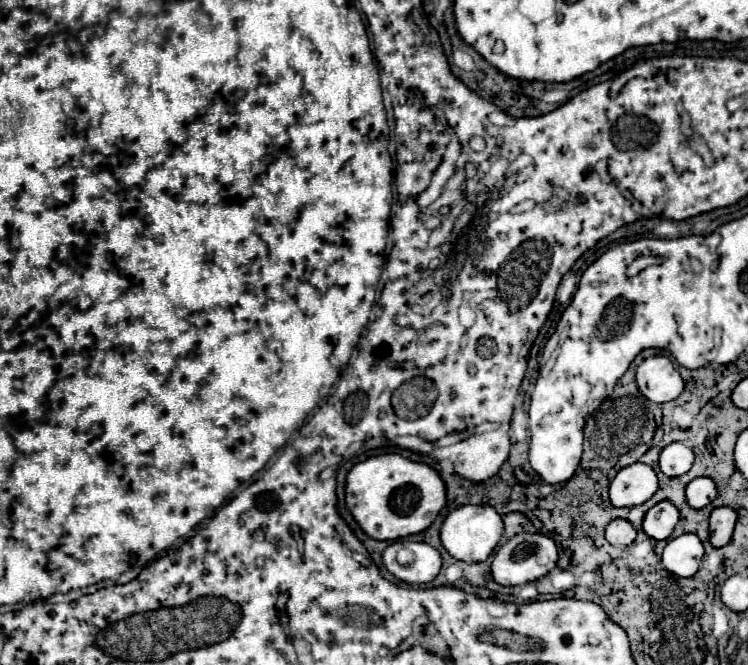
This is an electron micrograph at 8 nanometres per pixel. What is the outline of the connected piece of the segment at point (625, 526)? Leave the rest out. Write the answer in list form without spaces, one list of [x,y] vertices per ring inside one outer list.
[[[613,519],[605,529],[605,539],[611,545],[631,545],[635,537],[637,537],[637,531],[625,519]]]

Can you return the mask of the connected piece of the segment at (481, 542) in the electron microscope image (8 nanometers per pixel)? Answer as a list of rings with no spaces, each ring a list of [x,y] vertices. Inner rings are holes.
[[[463,505],[453,509],[443,525],[441,525],[441,543],[447,549],[447,553],[459,561],[465,563],[479,563],[485,561],[493,549],[497,547],[499,539],[503,535],[503,521],[499,513],[489,505]]]

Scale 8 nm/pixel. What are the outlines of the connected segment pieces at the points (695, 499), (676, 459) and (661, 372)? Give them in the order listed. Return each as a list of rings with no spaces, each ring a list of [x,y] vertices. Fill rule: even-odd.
[[[697,477],[687,485],[685,495],[687,495],[687,505],[691,505],[693,509],[703,509],[717,497],[717,489],[713,479]]]
[[[671,443],[661,451],[659,467],[667,477],[681,477],[693,465],[693,451],[683,443]]]
[[[655,355],[637,367],[637,387],[649,401],[667,403],[677,399],[685,385],[673,361],[665,355]]]

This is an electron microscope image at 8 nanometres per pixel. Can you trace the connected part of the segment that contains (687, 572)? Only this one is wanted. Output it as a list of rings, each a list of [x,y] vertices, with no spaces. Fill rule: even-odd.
[[[683,533],[675,539],[669,539],[669,543],[663,549],[663,565],[669,573],[677,577],[693,577],[699,561],[703,557],[703,545],[701,539],[693,533]]]

